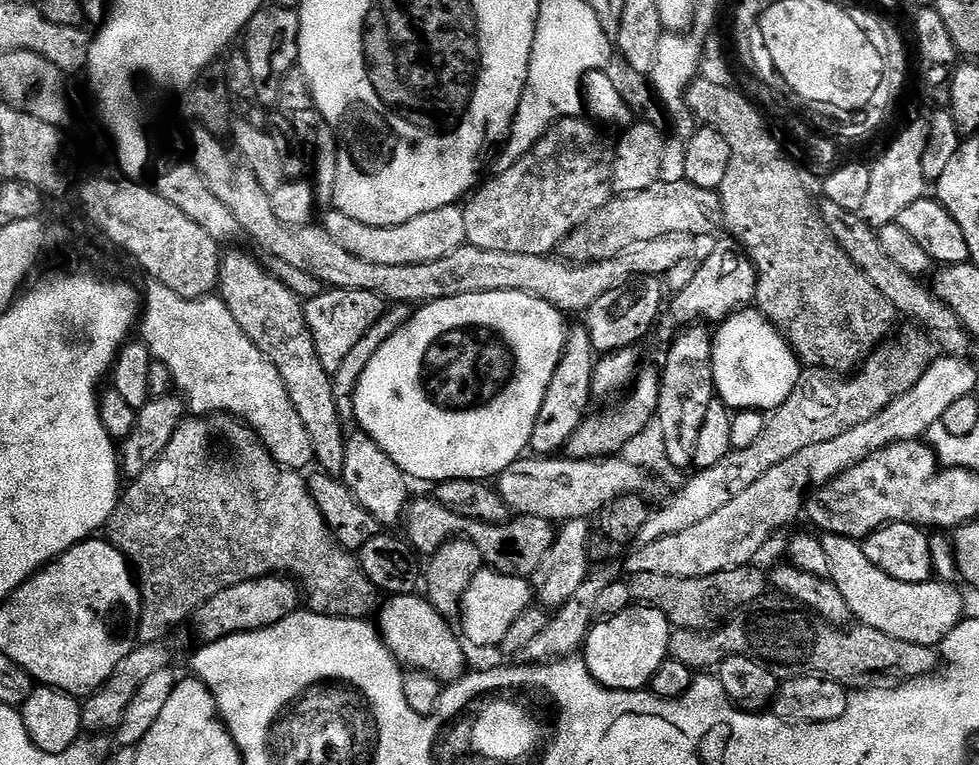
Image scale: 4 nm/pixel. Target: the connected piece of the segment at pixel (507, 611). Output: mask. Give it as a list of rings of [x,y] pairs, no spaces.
[[[491,570],[480,571],[474,582],[470,582],[458,609],[460,620],[464,623],[463,639],[469,645],[477,644],[480,648],[488,648],[491,644],[492,647],[498,646],[502,638],[506,638],[506,630],[510,630],[514,618],[518,618],[518,614],[522,614],[522,610],[526,610],[533,600],[532,585],[525,577],[507,576]]]

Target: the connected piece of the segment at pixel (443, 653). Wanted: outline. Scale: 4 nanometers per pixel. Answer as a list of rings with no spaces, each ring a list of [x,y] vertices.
[[[420,594],[388,596],[385,601],[385,604],[383,601],[378,608],[378,616],[380,612],[378,631],[380,639],[392,652],[394,659],[399,660],[401,665],[409,669],[430,674],[444,686],[465,675],[465,645],[457,629],[455,632],[448,625],[448,620],[444,617],[447,615],[441,609],[430,606],[430,602]]]

